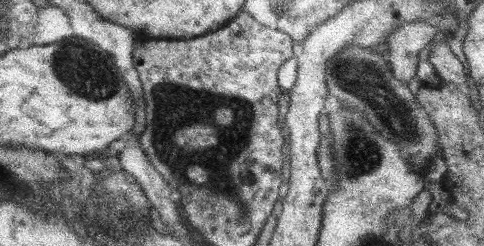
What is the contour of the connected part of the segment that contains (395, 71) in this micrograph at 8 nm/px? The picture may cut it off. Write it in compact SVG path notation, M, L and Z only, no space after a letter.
M415 21L395 26L386 39L388 44L385 55L390 72L401 83L416 77L417 53L435 39L437 29L429 21Z

